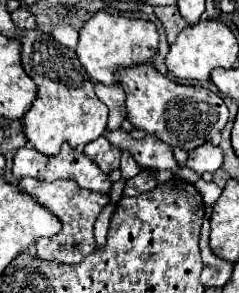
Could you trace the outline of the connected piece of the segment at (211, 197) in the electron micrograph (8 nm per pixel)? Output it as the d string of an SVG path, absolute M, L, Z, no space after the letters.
M198 179L194 185L196 185L196 189L200 191L200 195L202 195L202 199L204 199L206 205L214 205L214 201L220 197L220 191L222 191L222 189L220 189L214 181L206 183L204 179Z

